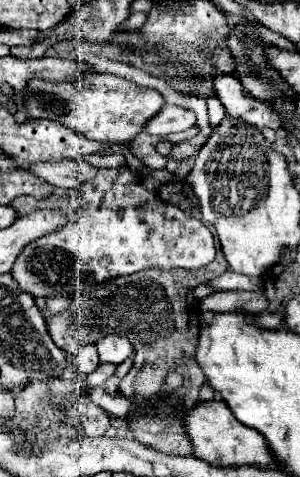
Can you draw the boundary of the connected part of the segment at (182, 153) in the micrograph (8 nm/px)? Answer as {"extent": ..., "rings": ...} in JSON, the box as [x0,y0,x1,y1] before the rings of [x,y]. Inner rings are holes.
{"extent":[170,128,210,160],"rings":[[[202,128],[200,134],[196,134],[194,138],[188,138],[188,140],[184,140],[184,142],[174,144],[170,156],[176,158],[176,160],[188,160],[188,158],[194,158],[194,156],[198,154],[200,146],[204,144],[204,140],[208,140],[208,136],[210,136],[210,128]]]}

